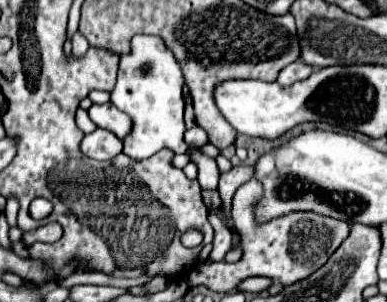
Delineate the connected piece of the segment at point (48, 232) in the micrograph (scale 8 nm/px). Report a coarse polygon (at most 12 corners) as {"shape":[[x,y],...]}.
{"shape":[[58,222],[24,232],[26,246],[34,242],[56,242],[62,236]]}

